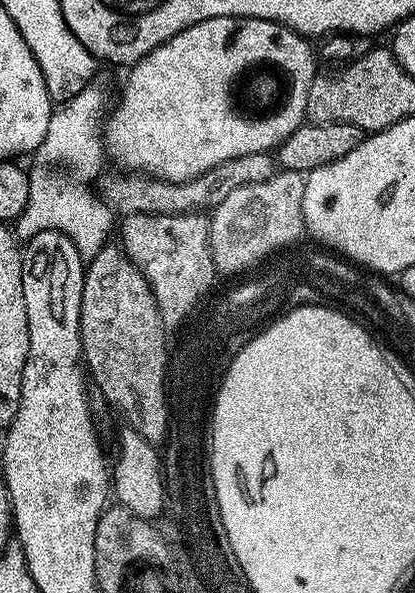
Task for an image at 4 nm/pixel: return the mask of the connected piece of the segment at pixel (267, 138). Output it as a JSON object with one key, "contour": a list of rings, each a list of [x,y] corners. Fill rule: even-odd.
{"contour":[[[245,16],[206,18],[174,34],[174,38],[162,42],[127,69],[128,81],[124,84],[124,93],[119,93],[103,125],[107,159],[117,160],[121,164],[117,165],[129,173],[157,176],[160,180],[177,184],[196,178],[222,162],[230,162],[230,158],[272,152],[279,148],[286,138],[290,138],[290,134],[294,134],[294,130],[306,123],[306,94],[310,94],[310,82],[314,82],[318,71],[317,53],[313,45],[311,48],[308,44],[311,43],[305,37],[278,22]],[[257,66],[271,66],[283,73],[286,95],[279,107],[267,114],[243,116],[232,101],[232,87],[239,72],[247,73]]]}

